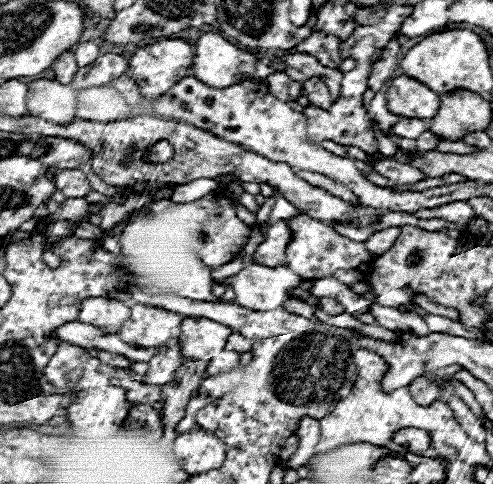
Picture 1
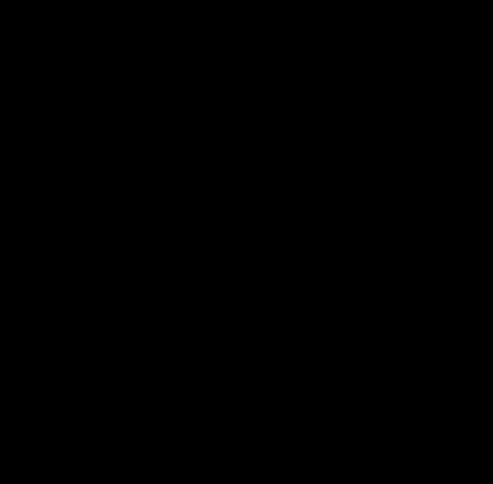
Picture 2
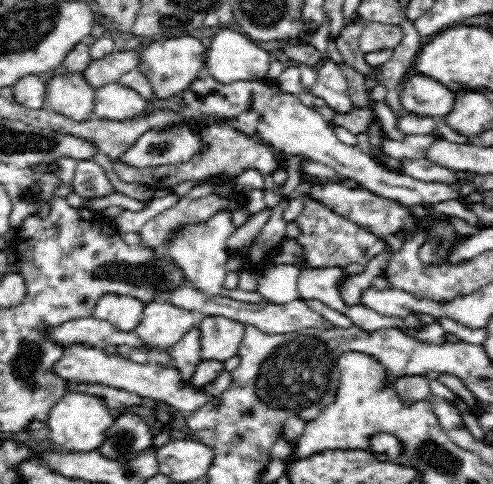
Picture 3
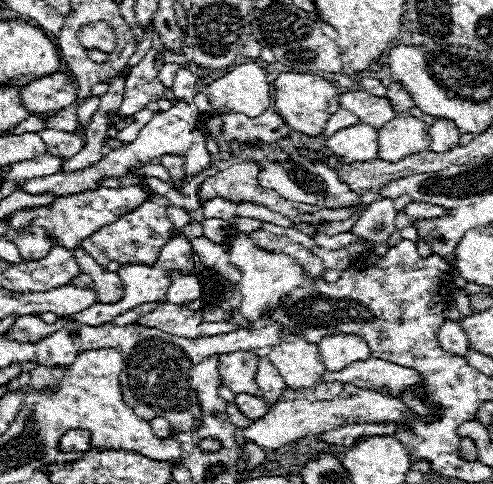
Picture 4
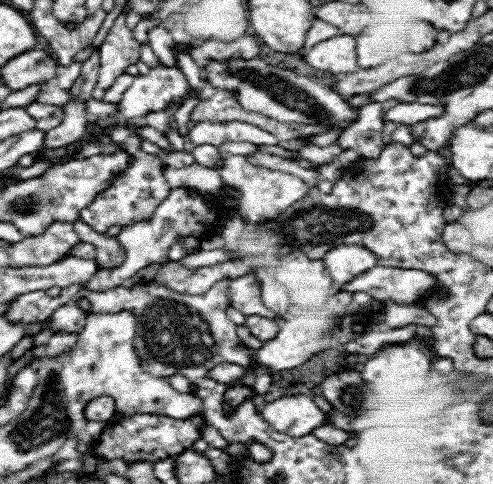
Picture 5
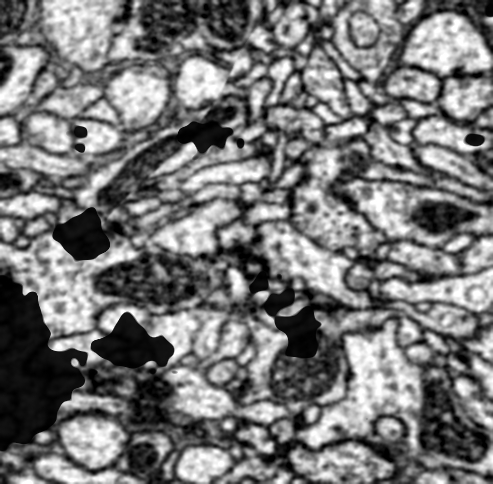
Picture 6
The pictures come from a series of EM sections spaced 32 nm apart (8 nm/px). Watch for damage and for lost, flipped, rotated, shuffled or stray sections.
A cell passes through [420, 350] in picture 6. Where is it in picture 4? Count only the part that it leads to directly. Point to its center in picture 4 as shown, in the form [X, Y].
[49, 378]

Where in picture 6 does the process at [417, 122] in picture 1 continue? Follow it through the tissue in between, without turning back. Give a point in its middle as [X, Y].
[391, 113]

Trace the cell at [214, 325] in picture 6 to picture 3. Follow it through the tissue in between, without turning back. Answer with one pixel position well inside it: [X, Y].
[185, 356]

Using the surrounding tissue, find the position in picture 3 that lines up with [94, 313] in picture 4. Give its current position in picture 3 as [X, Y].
[368, 315]

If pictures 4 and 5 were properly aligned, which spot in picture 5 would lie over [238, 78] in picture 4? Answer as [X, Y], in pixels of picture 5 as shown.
[212, 3]

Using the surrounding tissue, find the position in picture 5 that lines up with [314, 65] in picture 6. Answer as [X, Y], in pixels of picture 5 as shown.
[124, 38]

